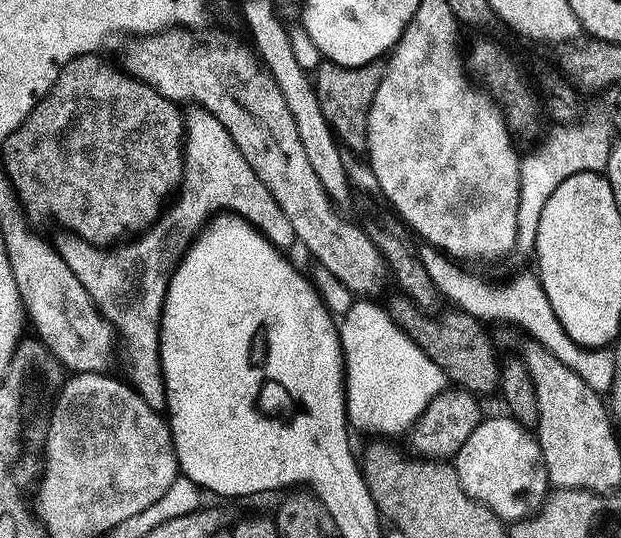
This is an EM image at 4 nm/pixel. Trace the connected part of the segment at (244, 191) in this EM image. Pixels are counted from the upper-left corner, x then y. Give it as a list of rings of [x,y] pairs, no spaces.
[[[199,108],[189,111],[184,114],[184,174],[175,195],[176,203],[174,198],[147,230],[115,248],[101,248],[77,238],[71,232],[60,232],[54,239],[55,250],[70,266],[93,303],[99,307],[101,315],[112,326],[118,335],[119,345],[124,345],[127,381],[157,412],[163,411],[166,406],[164,373],[160,371],[164,297],[172,271],[197,234],[213,216],[231,212],[239,218],[247,218],[248,223],[277,248],[285,248],[296,242],[296,233],[290,228],[290,220],[286,220],[282,208],[278,208],[278,200],[274,200],[274,196],[270,196],[270,188],[266,188],[266,184],[254,176],[254,168],[246,164],[230,132],[222,128],[222,120]]]

